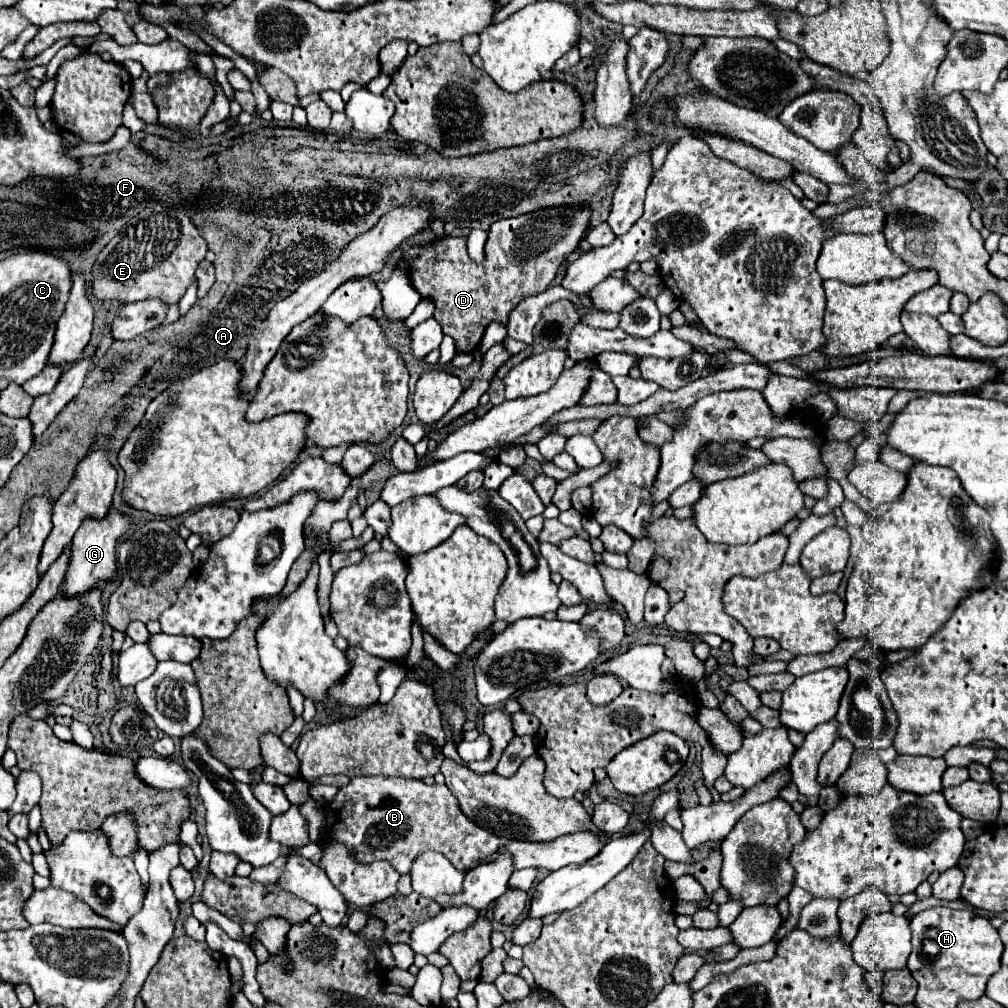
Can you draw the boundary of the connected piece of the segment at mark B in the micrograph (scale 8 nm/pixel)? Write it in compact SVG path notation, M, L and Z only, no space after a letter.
M358 776L358 778L352 778L346 786L340 788L340 792L338 792L336 798L332 800L332 804L326 808L326 822L328 822L328 832L330 832L330 836L332 836L334 840L346 844L348 848L352 848L350 844L356 844L356 858L358 858L360 862L366 862L366 864L368 864L368 862L374 862L374 860L388 860L390 864L394 864L394 868L396 868L400 874L408 874L408 872L410 872L410 862L414 862L414 858L416 858L418 852L422 852L422 850L440 852L440 854L444 854L444 856L454 864L454 868L458 868L458 870L470 870L472 866L476 866L478 858L482 858L482 856L486 856L486 854L498 850L498 846L500 846L500 840L498 840L498 836L496 836L494 832L488 832L488 830L480 828L478 824L474 824L470 818L466 818L466 814L460 810L460 804L458 804L456 796L454 796L444 784L432 784L432 786L428 786L428 784L424 784L422 780L410 780L410 778L388 778L388 776Z

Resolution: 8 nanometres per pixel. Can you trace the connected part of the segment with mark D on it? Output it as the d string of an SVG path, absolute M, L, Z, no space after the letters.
M550 208L534 214L522 214L494 222L488 230L484 246L484 260L478 264L466 252L464 236L442 236L434 244L410 246L396 266L408 266L412 288L424 298L434 302L434 318L444 334L452 336L458 354L470 354L478 348L480 338L490 322L506 326L508 314L528 296L544 292L558 266L576 248L588 228L590 210L586 208Z

